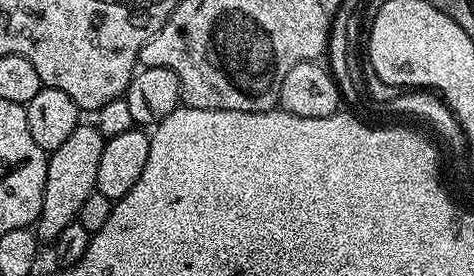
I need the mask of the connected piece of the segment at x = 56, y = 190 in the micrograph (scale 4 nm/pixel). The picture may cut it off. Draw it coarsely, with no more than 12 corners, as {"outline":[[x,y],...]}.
{"outline":[[73,128],[47,160],[37,234],[54,243],[95,193],[105,135]]}

